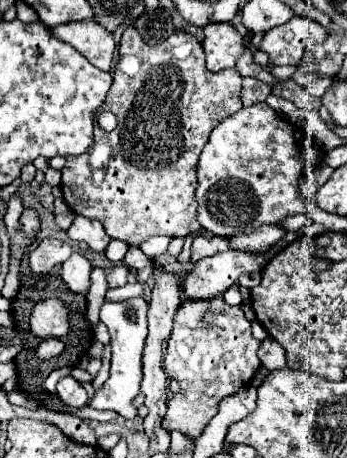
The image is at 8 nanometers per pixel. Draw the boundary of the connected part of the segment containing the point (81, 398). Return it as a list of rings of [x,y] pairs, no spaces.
[[[63,377],[59,383],[57,383],[57,395],[59,399],[73,407],[73,409],[81,409],[89,403],[89,397],[87,397],[87,391],[83,389],[83,385],[73,379],[73,377]]]

